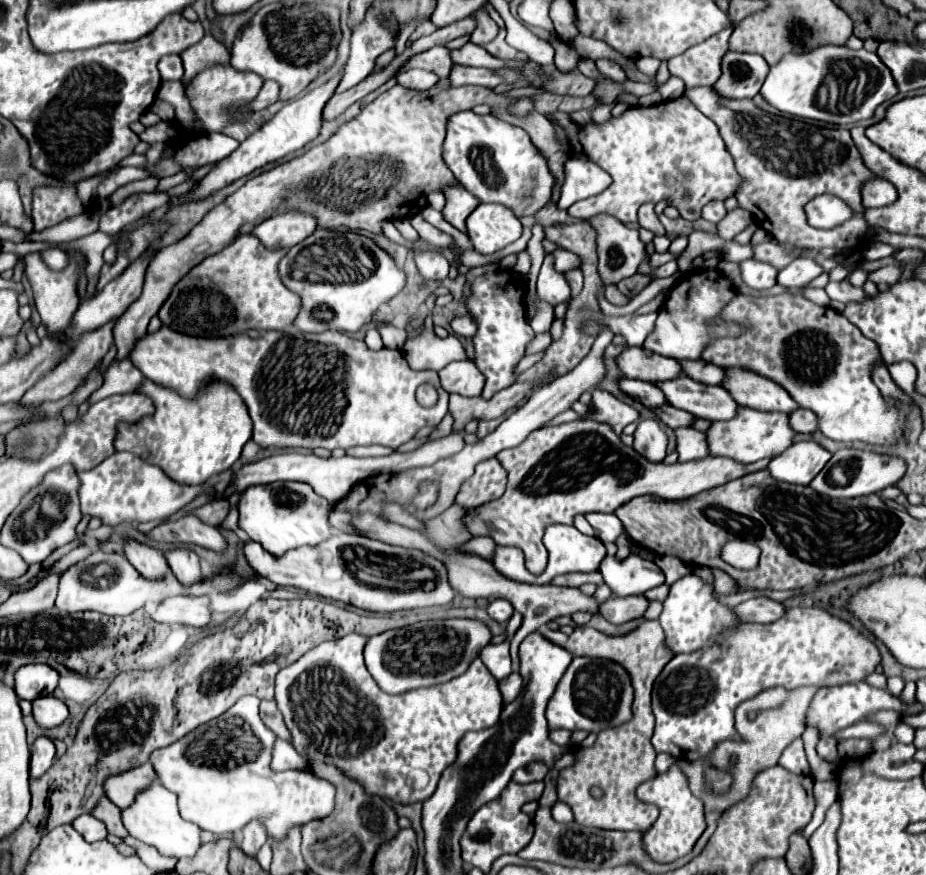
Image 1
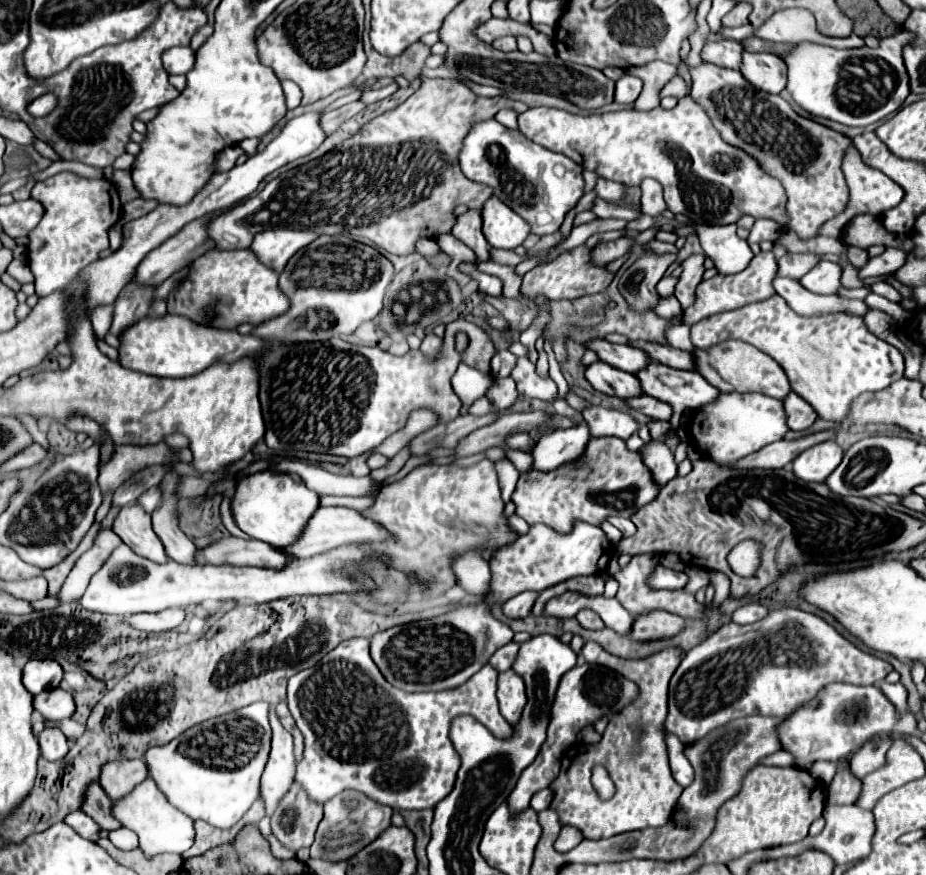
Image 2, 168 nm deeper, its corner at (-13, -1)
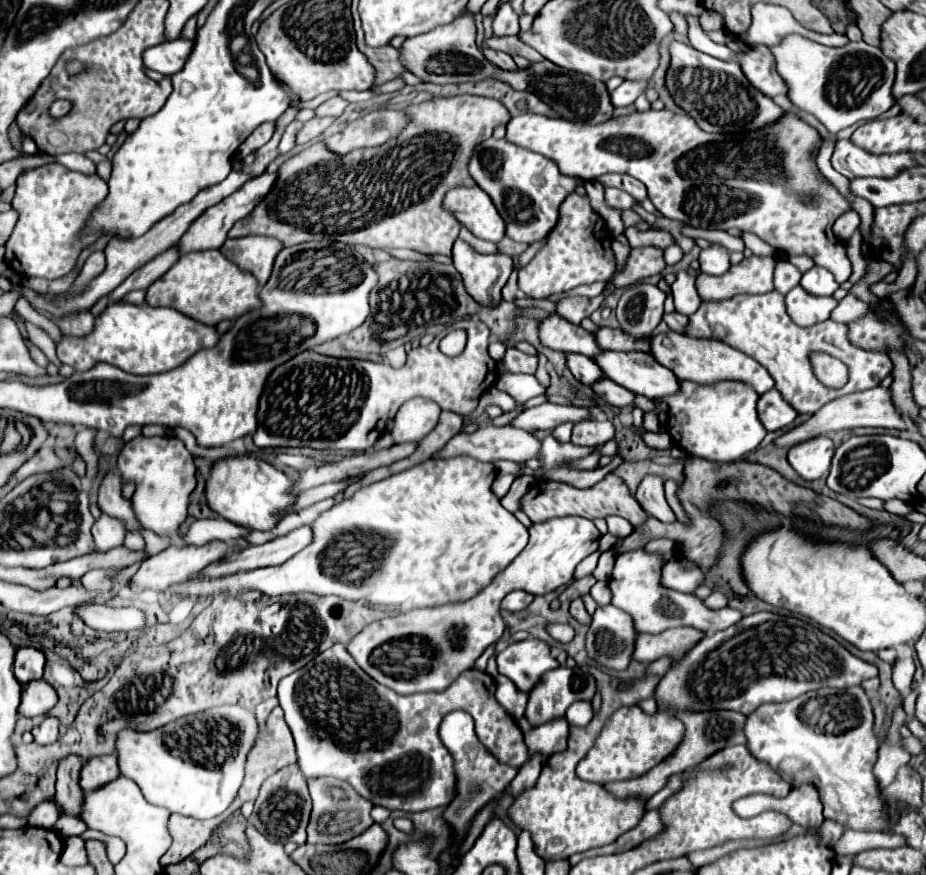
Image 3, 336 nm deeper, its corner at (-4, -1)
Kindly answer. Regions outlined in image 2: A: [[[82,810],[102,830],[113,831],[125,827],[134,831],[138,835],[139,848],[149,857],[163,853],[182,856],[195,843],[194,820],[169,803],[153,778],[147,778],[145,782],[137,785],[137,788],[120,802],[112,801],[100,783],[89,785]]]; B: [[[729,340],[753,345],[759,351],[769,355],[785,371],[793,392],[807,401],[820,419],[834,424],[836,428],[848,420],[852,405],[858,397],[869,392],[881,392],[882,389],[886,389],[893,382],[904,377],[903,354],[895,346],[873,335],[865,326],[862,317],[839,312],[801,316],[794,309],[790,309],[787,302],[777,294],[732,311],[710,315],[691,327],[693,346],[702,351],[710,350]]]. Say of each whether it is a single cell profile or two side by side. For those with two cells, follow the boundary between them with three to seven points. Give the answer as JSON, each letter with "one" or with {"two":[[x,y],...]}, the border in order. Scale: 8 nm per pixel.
{"A":{"two":[[114,802],[112,805],[113,815],[121,822],[122,826]]},"B":"one"}

